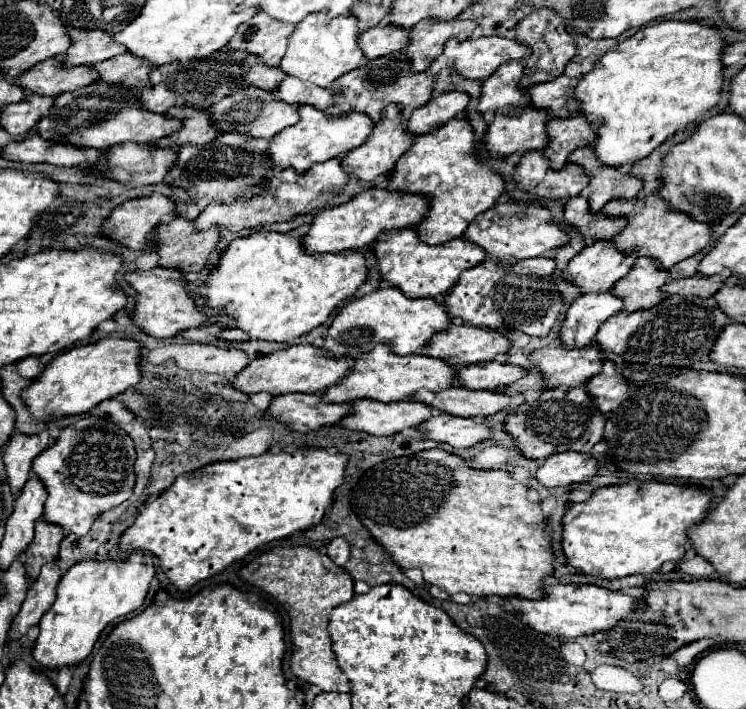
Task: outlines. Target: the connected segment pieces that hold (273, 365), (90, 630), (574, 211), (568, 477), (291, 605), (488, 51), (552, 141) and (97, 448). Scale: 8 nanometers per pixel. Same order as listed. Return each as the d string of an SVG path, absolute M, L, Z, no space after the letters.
M298 344L286 350L272 352L268 356L254 358L240 374L236 374L232 386L244 394L268 392L272 396L288 394L288 392L308 392L316 394L334 386L348 370L352 368L352 358L334 358L324 348L316 348L312 344Z
M134 552L126 562L88 560L72 566L56 588L56 602L40 620L40 634L34 644L34 660L50 670L78 666L92 652L100 632L116 618L128 616L144 604L154 578L152 554Z
M582 196L568 198L564 204L564 224L576 228L586 242L604 240L608 242L620 230L624 230L622 218L604 218L600 212L592 214L588 210L588 202Z
M564 452L564 454L548 456L540 464L534 476L542 486L554 488L554 486L580 484L586 478L596 476L596 472L598 472L598 462L592 456Z
M276 546L270 552L256 556L248 566L240 570L238 576L246 584L268 592L290 614L292 674L308 684L316 684L324 692L350 692L350 682L344 678L344 672L336 666L332 654L332 640L328 634L330 612L354 596L354 582L346 574L346 570L336 566L326 554L320 554L318 550L312 550L308 546Z
M488 36L478 40L448 40L444 44L446 58L454 64L452 68L466 80L486 80L496 68L510 60L528 58L528 46L520 46L516 40L502 36Z
M574 114L572 118L552 118L546 122L548 144L542 150L550 162L552 170L560 170L566 166L566 158L572 150L592 146L596 140L596 126L592 126L582 114Z
M88 416L88 418L78 420L74 426L64 428L60 432L60 438L54 442L54 446L44 450L32 464L34 476L40 478L40 482L44 484L44 488L48 492L42 520L46 520L48 524L60 526L66 534L86 536L92 522L102 512L122 504L124 500L128 500L132 496L132 488L136 482L134 470L132 470L134 460L136 460L136 452L132 446L132 438L128 438L128 434L124 434L124 430L110 420Z

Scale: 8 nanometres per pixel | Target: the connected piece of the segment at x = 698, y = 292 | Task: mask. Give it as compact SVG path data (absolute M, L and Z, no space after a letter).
M724 272L724 274L716 274L716 276L708 276L708 278L698 278L698 276L692 276L692 278L682 278L682 280L670 280L662 286L662 292L664 294L678 294L678 296L700 296L700 298L708 298L708 296L714 296L722 282L730 276L730 272Z

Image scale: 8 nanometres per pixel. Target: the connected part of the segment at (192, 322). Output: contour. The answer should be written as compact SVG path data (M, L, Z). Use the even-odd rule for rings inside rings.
M152 268L146 272L134 270L126 274L126 282L136 290L134 296L136 302L130 312L130 318L142 332L166 340L176 336L184 328L200 328L208 324L208 318L202 312L198 312L194 298L188 296L184 290L186 282L182 280L182 272L168 270L168 268Z

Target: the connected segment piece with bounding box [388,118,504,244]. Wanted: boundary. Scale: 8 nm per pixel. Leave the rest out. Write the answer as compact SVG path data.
M452 118L444 126L414 138L412 148L404 152L394 166L388 190L424 196L428 200L428 210L418 224L418 238L426 244L444 244L460 238L478 214L496 204L504 192L504 180L490 168L484 168L482 162L476 162L472 126L468 120Z

